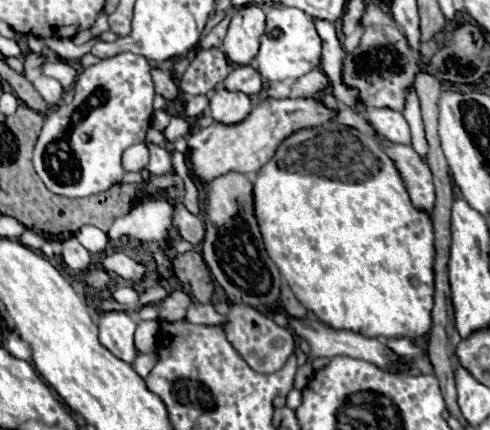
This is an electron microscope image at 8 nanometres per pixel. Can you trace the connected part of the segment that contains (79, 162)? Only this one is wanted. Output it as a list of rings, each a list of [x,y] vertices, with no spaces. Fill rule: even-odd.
[[[132,52],[116,54],[114,58],[100,60],[82,70],[74,90],[74,100],[52,112],[52,116],[58,118],[46,116],[32,162],[50,192],[68,198],[84,198],[122,182],[122,154],[128,146],[144,142],[156,92],[150,76],[150,62]]]

